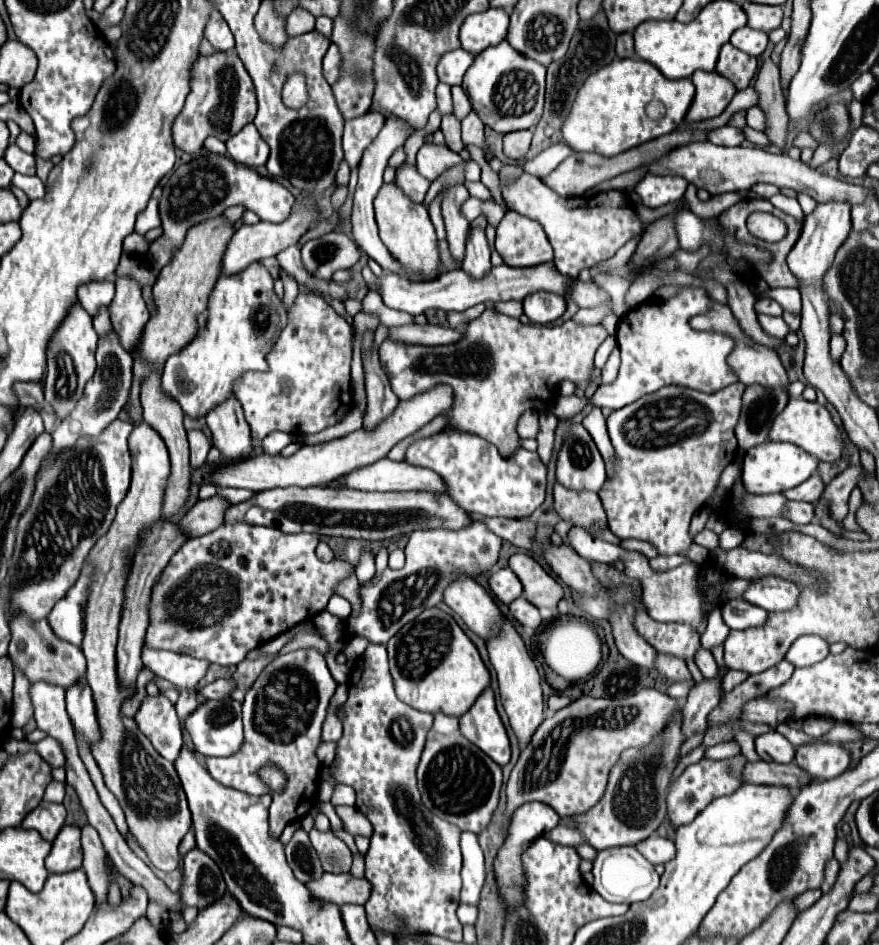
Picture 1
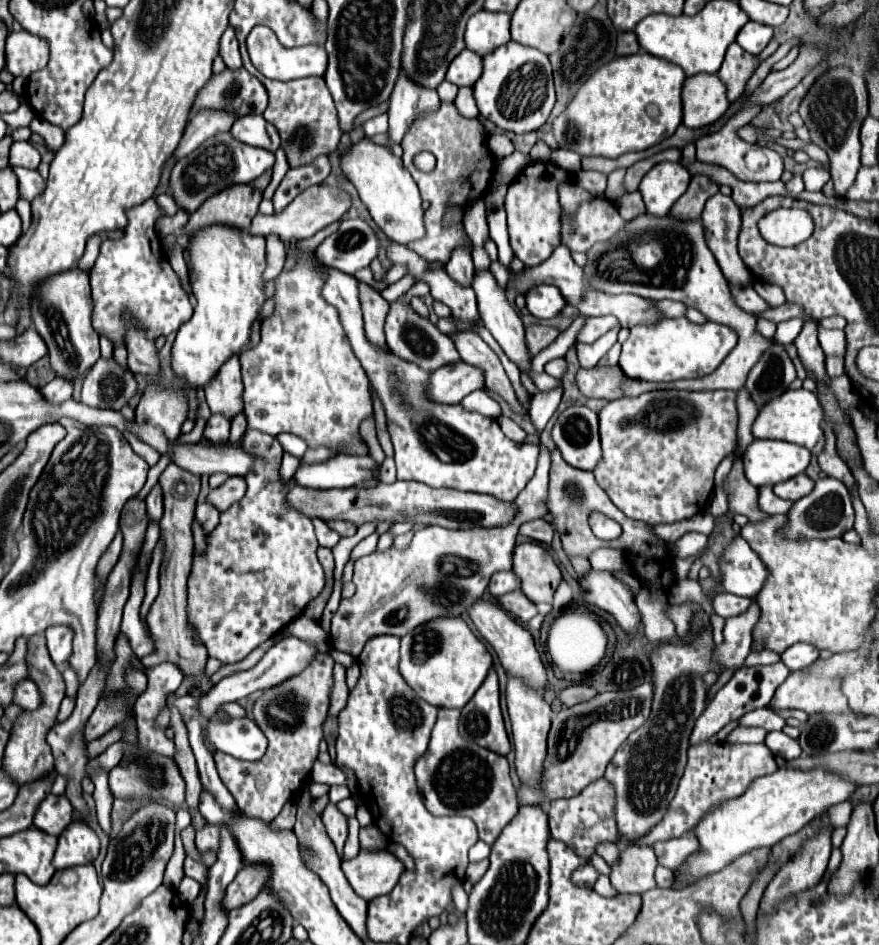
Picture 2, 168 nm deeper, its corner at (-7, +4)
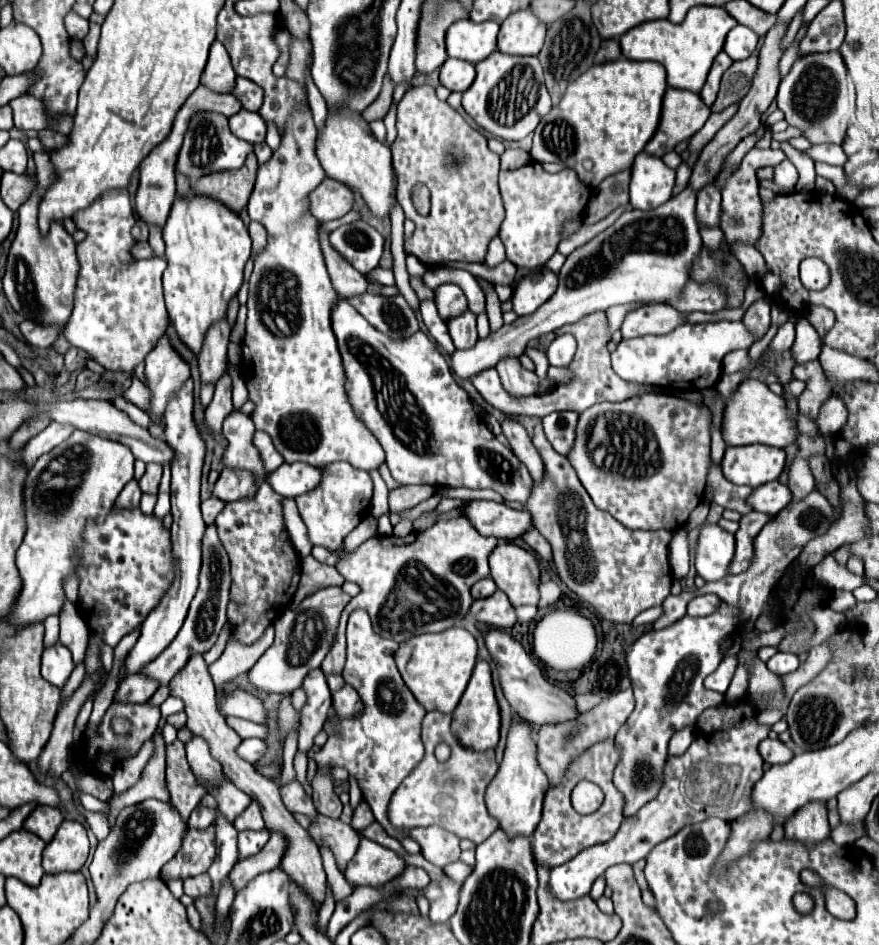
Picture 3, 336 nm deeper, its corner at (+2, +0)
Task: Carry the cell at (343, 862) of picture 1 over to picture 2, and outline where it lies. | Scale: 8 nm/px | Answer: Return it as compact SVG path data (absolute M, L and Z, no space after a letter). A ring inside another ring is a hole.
M329 802L329 804L325 806L321 818L323 818L323 824L325 824L325 828L327 828L327 834L329 834L329 838L333 840L339 856L343 856L343 844L345 844L345 840L347 840L347 816L339 812L337 804Z

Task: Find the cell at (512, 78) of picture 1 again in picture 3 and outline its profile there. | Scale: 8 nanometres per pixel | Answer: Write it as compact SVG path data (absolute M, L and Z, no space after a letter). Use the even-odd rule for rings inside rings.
M496 50L476 64L476 80L464 92L462 106L490 134L504 140L524 140L550 112L552 104L536 56L510 56Z

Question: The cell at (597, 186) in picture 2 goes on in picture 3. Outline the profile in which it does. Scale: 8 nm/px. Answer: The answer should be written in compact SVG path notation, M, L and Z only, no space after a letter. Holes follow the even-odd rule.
M620 58L616 62L592 66L566 88L560 104L536 126L530 150L532 160L564 162L568 168L576 170L586 186L596 188L604 178L630 168L646 142L652 140L660 124L666 88L666 70L658 62ZM584 160L592 160L594 168L586 170Z

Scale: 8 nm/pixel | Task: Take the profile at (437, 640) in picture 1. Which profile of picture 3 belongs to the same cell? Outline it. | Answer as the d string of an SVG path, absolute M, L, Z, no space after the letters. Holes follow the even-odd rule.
M454 626L440 634L420 634L412 636L406 642L400 642L396 650L396 666L414 698L426 710L452 714L468 686L468 680L476 666L476 656L478 646L474 636L468 630Z

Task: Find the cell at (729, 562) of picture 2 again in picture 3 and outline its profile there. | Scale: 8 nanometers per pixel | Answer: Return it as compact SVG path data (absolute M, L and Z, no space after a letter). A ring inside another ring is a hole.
M718 524L704 526L698 538L696 558L694 566L698 574L704 578L704 582L718 582L726 578L728 566L734 560L736 542L734 536L726 530L722 530Z

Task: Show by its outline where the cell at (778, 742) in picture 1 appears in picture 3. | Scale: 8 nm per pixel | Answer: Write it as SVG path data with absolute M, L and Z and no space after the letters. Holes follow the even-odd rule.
M778 738L762 740L758 746L758 752L770 764L784 764L784 762L790 762L794 756L794 752L786 744L782 744Z

